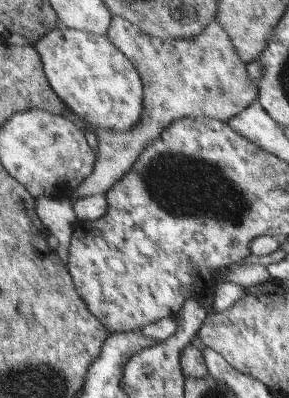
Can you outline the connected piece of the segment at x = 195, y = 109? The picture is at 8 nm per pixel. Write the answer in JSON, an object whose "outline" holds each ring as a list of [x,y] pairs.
{"outline":[[[112,16],[107,36],[137,67],[145,83],[145,112],[134,128],[109,131],[97,128],[100,137],[98,165],[94,175],[71,192],[73,202],[85,196],[106,194],[132,166],[141,151],[174,120],[208,117],[227,121],[245,111],[259,97],[258,79],[249,77],[247,63],[242,60],[226,30],[215,19],[198,36],[160,38],[145,33],[131,22]]]}

